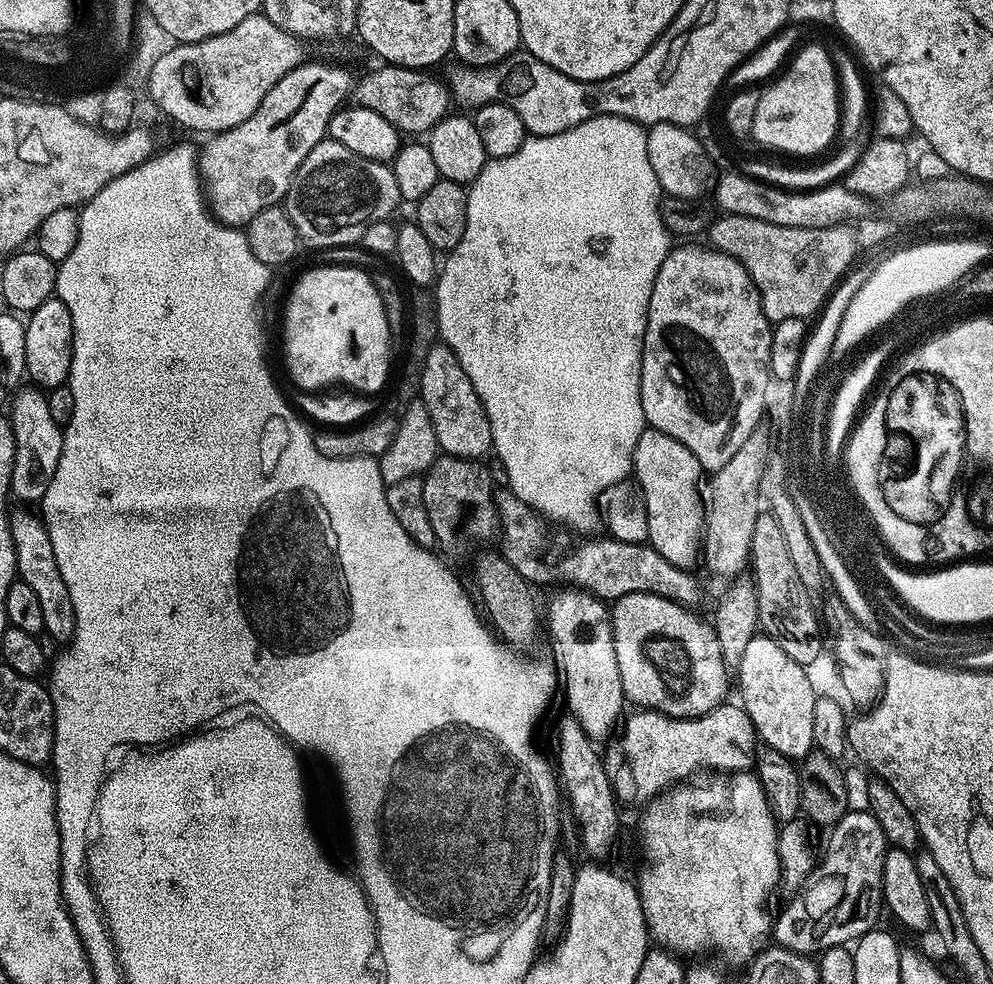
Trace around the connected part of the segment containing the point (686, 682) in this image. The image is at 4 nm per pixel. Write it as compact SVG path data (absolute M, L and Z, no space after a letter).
M652 592L648 593L630 593L615 601L611 605L610 615L612 618L612 633L614 634L614 654L618 658L618 674L622 674L622 690L624 691L625 701L629 705L635 706L640 710L651 710L654 712L661 712L667 716L701 716L710 710L714 710L719 704L725 703L728 692L728 676L729 671L724 666L724 659L720 653L718 646L718 638L716 637L716 629L709 623L703 624L698 617L693 615L687 607L681 604L676 604L674 601L667 600L664 597L656 596Z

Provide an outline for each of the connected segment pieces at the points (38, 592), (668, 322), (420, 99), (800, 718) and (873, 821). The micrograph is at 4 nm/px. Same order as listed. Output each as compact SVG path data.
M35 511L16 512L10 516L10 534L16 551L16 574L38 598L42 605L42 622L44 632L60 646L68 646L72 635L76 633L74 622L74 602L70 602L70 590L66 590L66 582L58 570L58 558L54 558L54 545L50 543L50 534L46 530L43 519Z
M692 242L685 244L688 244L685 248L673 247L669 251L668 257L664 259L658 270L658 278L654 278L654 290L650 294L648 321L640 355L640 397L647 427L658 430L662 434L670 434L670 438L682 442L682 446L686 446L686 450L690 450L690 454L694 454L694 458L698 458L701 469L714 473L722 466L726 466L726 462L730 462L730 458L734 458L734 454L738 454L738 446L742 446L742 442L746 442L746 438L750 438L752 433L761 427L760 415L764 412L764 399L768 396L768 382L770 383L770 348L773 325L762 310L760 298L756 295L756 287L752 285L752 279L748 277L744 267L734 257L727 256L725 252L715 251L708 246L695 248Z
M379 66L373 72L357 79L354 84L354 100L366 110L374 110L374 114L382 114L386 122L394 125L401 134L421 132L427 134L437 122L449 115L454 101L448 85L428 70L419 68L398 68L395 66Z
M763 634L750 638L738 669L738 700L755 726L757 737L792 762L803 761L814 748L814 702L818 699L818 691L812 685L808 672L805 665L789 658L778 642Z
M850 810L838 823L831 825L832 837L828 840L828 849L817 863L814 875L802 889L802 895L796 894L792 902L785 908L784 913L774 920L775 943L782 948L805 954L819 954L827 948L839 948L851 945L853 942L873 931L877 927L876 919L882 913L882 870L884 855L889 850L886 834L882 834L882 826L878 826L878 818L874 818L867 810Z

